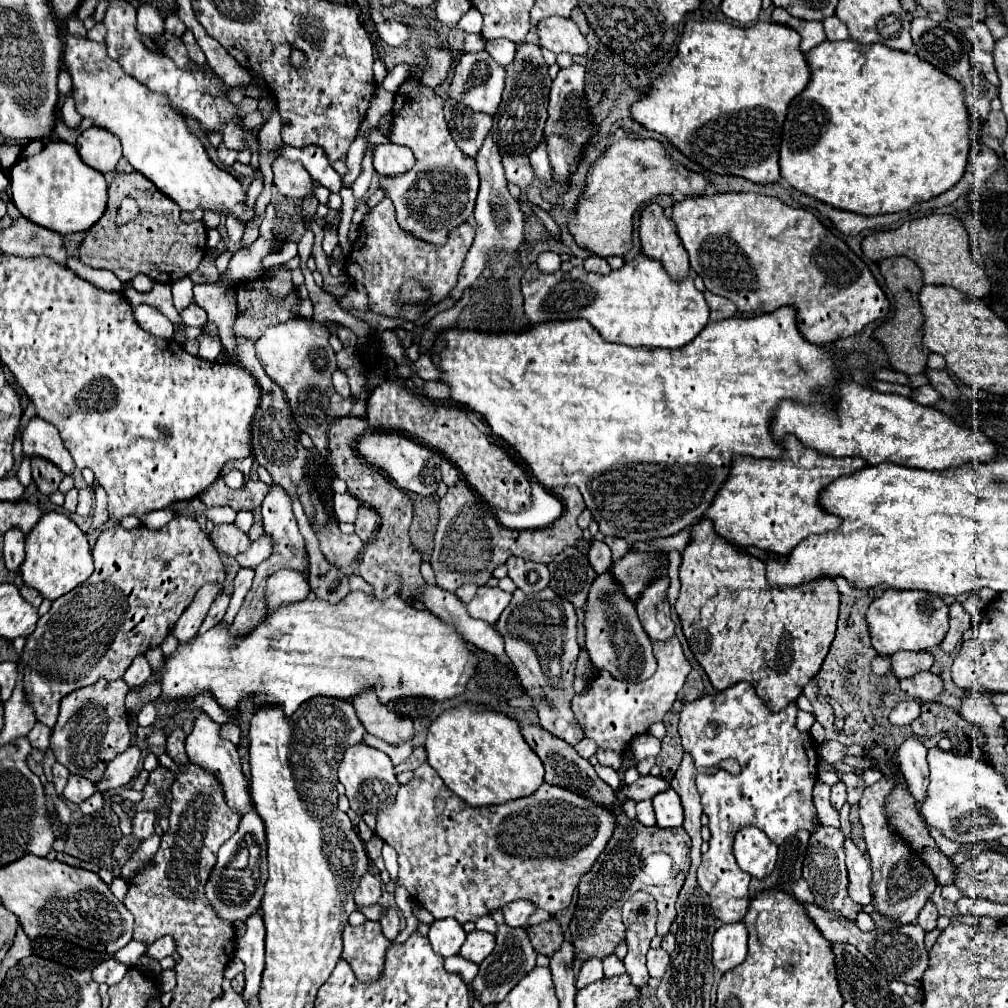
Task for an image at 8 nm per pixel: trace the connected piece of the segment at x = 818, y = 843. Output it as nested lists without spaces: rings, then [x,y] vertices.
[[[820,827],[816,833],[812,833],[808,849],[806,849],[806,859],[804,859],[804,879],[810,885],[810,891],[816,897],[816,903],[822,909],[828,911],[840,911],[848,919],[856,919],[856,913],[862,909],[856,905],[852,899],[846,895],[846,865],[844,865],[844,835],[838,827]]]

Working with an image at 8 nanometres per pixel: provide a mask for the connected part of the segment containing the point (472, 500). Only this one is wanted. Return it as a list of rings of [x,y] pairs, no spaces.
[[[464,479],[450,487],[446,497],[440,499],[440,521],[434,535],[434,551],[430,557],[438,585],[446,591],[456,591],[464,583],[486,585],[486,581],[492,577],[492,571],[506,563],[510,555],[518,555],[536,563],[550,563],[564,547],[576,545],[576,541],[582,537],[582,529],[578,527],[576,519],[586,509],[584,499],[572,487],[552,489],[552,493],[560,497],[566,507],[562,517],[546,529],[514,531],[502,527],[496,521],[492,509]]]

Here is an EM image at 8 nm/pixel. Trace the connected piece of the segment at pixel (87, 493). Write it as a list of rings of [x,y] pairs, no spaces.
[[[92,484],[92,489],[80,489],[80,497],[78,497],[78,509],[76,509],[76,513],[78,513],[78,515],[82,515],[82,517],[88,517],[88,515],[90,515],[95,488],[96,484]]]

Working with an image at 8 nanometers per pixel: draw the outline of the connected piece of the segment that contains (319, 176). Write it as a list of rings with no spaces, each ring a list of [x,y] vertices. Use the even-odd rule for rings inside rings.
[[[280,145],[276,149],[276,157],[288,159],[288,161],[300,161],[306,171],[324,187],[330,191],[340,191],[342,177],[332,169],[326,153],[318,145],[306,145],[306,147],[292,147],[292,145]]]

